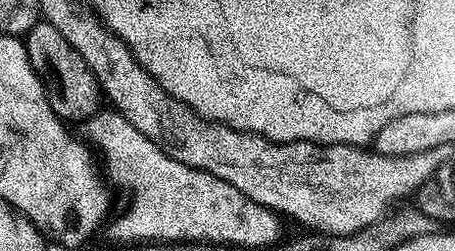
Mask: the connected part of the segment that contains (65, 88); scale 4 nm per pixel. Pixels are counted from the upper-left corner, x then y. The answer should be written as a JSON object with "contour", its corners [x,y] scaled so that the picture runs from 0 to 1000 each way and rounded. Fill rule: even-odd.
{"contour":[[[97,80],[77,88],[75,104],[57,124],[53,163],[62,239],[84,295],[84,315],[92,323],[105,414],[114,430],[114,446],[123,446],[127,470],[138,478],[156,470],[158,482],[178,490],[198,458],[215,450],[220,363],[211,303],[202,303],[193,255],[185,255],[185,235],[176,223],[176,207],[167,207],[167,191],[158,191],[158,175],[149,175],[149,159],[141,159],[141,143],[132,143],[132,127],[123,127],[123,112],[114,112],[114,96],[105,96]]]}

